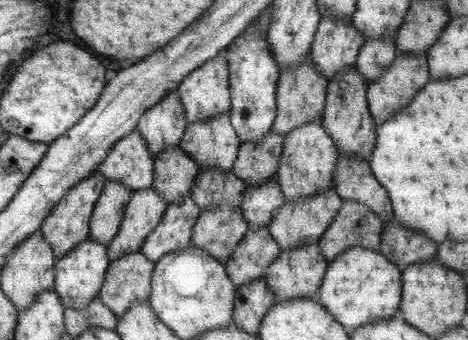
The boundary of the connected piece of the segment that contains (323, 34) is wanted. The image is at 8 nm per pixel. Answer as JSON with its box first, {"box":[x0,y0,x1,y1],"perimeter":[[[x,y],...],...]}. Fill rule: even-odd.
{"box":[310,17,364,81],"perimeter":[[[323,17],[318,21],[310,46],[310,57],[317,72],[326,81],[347,68],[354,67],[364,39],[353,27],[350,19],[336,20]]]}

